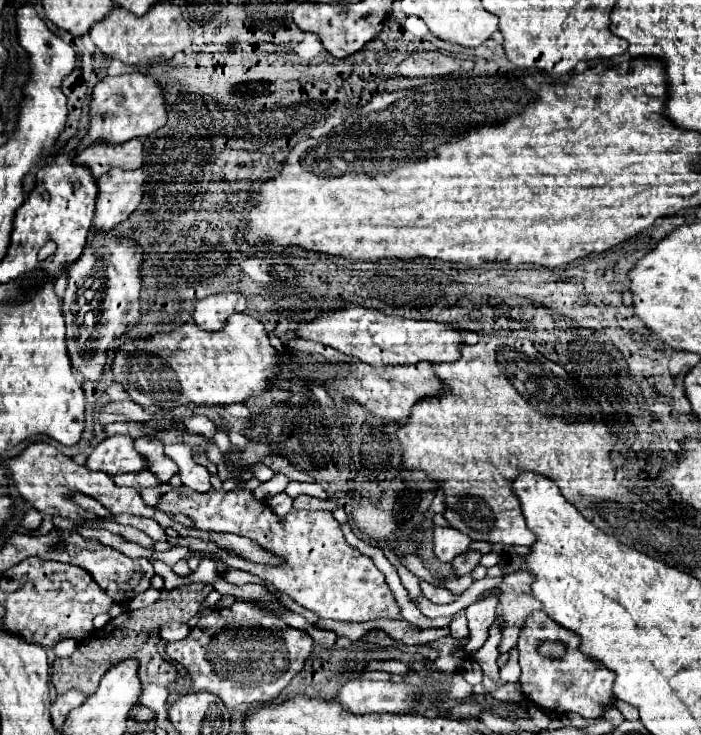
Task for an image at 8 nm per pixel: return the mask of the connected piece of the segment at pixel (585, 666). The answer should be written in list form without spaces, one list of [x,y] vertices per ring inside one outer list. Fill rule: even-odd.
[[[541,609],[531,613],[527,617],[527,621],[521,625],[521,635],[519,635],[519,643],[517,643],[517,651],[519,651],[519,665],[521,665],[521,691],[527,699],[531,699],[535,705],[543,707],[549,713],[577,713],[581,717],[587,719],[597,719],[603,715],[603,711],[607,707],[613,707],[613,679],[615,673],[611,673],[609,669],[605,669],[603,665],[589,661],[587,655],[583,655],[579,651],[579,637],[577,633],[571,633],[567,629],[563,629],[561,625],[555,625],[555,621],[551,621],[551,617],[547,617],[547,613],[543,613]],[[541,641],[561,641],[565,645],[565,655],[559,659],[553,657],[545,657],[537,651]],[[561,675],[569,675],[573,677],[571,687],[561,687],[559,685],[559,677]]]

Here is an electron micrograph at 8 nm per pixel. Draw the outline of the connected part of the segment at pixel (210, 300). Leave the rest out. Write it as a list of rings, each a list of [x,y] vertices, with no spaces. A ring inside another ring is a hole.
[[[241,293],[211,295],[207,299],[195,301],[193,319],[197,327],[205,331],[221,331],[227,325],[227,317],[231,313],[243,313],[245,307],[245,297]]]

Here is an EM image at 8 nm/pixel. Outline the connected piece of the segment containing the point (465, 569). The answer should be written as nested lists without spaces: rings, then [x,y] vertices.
[[[467,551],[467,553],[457,555],[457,557],[451,561],[455,575],[459,575],[459,577],[461,577],[461,575],[469,575],[469,573],[479,565],[479,559],[481,559],[481,553],[477,553],[477,551]]]

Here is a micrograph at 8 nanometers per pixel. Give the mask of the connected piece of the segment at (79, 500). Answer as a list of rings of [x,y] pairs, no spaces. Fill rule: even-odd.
[[[77,495],[75,497],[75,503],[77,505],[81,505],[83,509],[87,509],[87,511],[93,511],[93,513],[97,513],[99,517],[103,517],[103,519],[109,519],[109,521],[113,521],[113,515],[109,515],[109,511],[99,503],[99,501],[95,501],[95,499],[91,499],[91,497],[83,497],[83,495]]]

